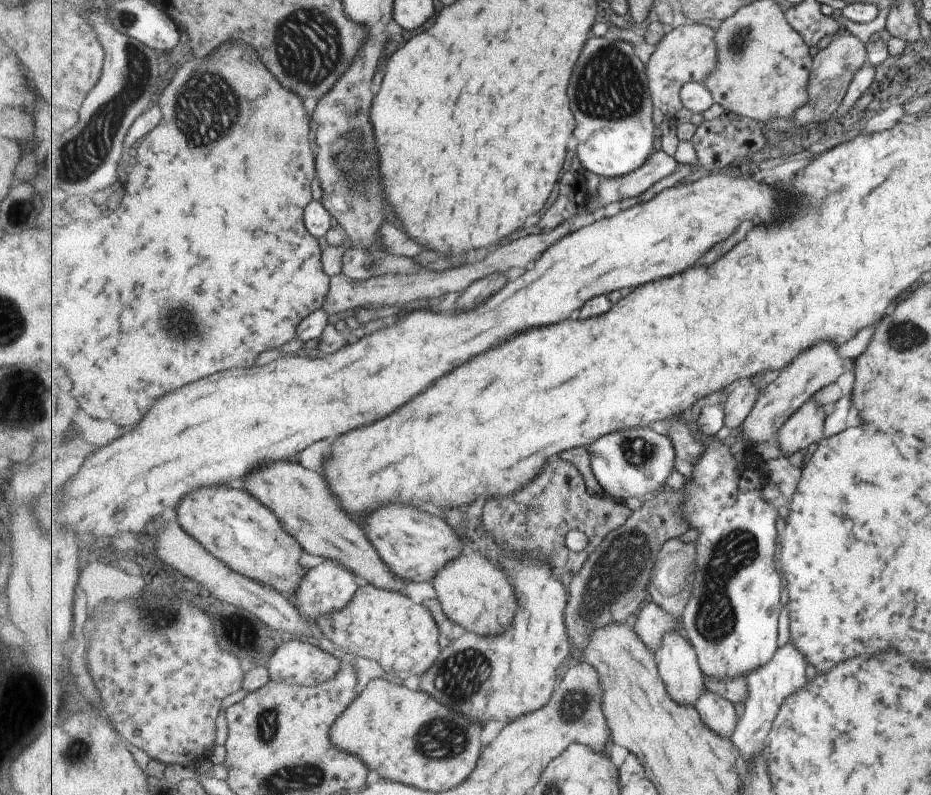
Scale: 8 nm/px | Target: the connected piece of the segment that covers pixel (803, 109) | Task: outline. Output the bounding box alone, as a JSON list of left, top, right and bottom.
[763,35,866,139]

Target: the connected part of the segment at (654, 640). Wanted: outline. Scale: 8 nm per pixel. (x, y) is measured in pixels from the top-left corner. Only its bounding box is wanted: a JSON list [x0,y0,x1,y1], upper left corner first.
[634,601,685,654]

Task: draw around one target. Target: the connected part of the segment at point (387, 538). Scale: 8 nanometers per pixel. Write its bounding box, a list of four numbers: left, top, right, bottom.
[360,504,463,582]

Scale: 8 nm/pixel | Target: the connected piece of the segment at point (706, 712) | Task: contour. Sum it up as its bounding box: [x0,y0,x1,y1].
[696,690,740,740]

